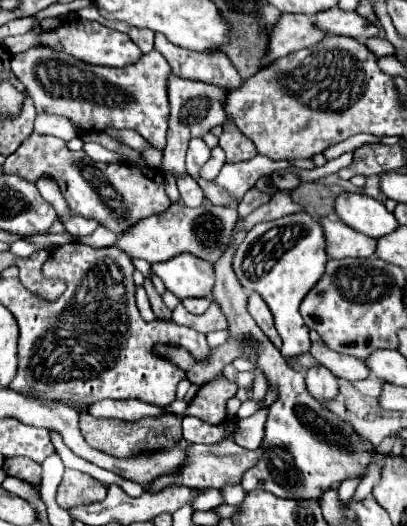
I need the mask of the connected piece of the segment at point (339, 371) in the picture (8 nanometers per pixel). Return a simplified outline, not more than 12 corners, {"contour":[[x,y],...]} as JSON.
{"contour":[[310,331],[312,357],[350,383],[370,375],[364,361],[332,351]]}

